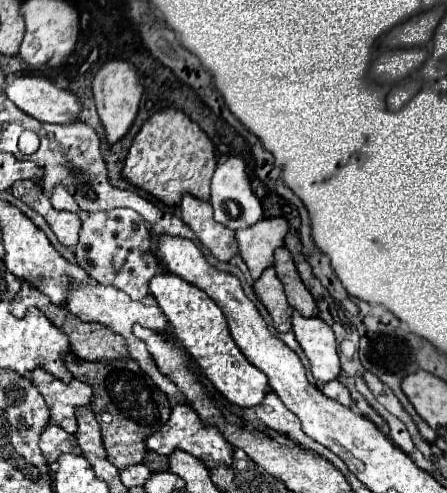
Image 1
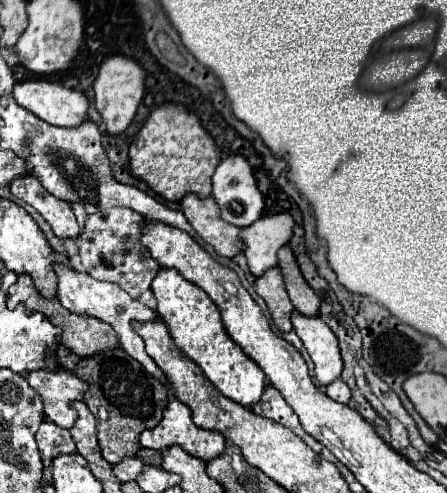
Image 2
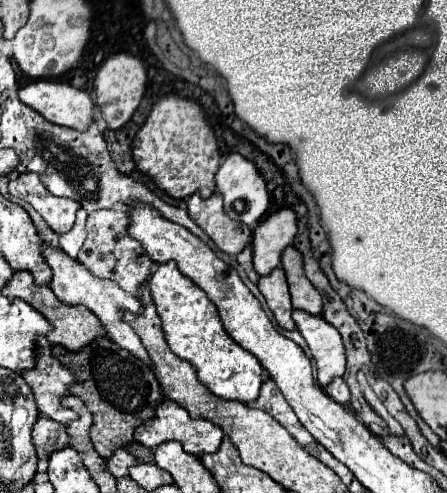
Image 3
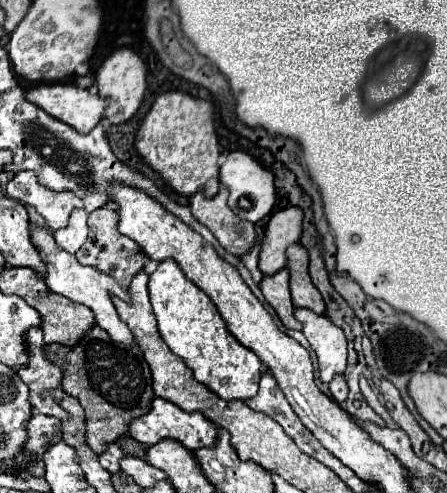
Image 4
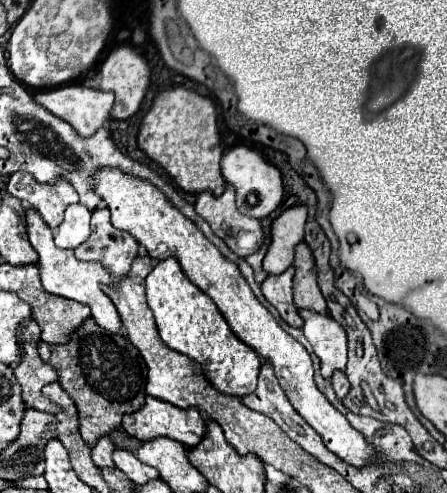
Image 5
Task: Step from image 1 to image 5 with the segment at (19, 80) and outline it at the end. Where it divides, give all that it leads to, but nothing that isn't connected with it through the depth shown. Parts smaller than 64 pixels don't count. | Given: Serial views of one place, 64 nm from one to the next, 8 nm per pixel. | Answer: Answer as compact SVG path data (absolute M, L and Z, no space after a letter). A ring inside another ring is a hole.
M80 84L38 92L34 100L54 116L68 122L84 138L92 136L98 128L104 126L104 122L110 120L110 110L114 106L112 92L90 90Z

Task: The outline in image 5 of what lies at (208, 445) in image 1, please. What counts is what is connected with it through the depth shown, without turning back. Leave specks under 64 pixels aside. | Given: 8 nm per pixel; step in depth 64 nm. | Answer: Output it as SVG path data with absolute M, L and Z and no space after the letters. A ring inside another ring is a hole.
M146 396L144 406L138 412L124 414L122 428L130 436L134 436L134 438L138 438L142 442L144 440L166 436L166 438L172 438L172 440L182 442L188 448L196 446L204 438L204 420L202 420L202 416L200 416L200 412L196 408L176 408L174 404L168 404L168 402L158 400L154 396Z

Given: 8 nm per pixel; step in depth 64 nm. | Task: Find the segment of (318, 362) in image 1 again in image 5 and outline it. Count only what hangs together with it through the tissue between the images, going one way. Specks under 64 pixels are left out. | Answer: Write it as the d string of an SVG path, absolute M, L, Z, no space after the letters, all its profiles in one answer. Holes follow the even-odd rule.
M300 310L304 320L304 336L312 344L314 354L320 358L320 372L330 378L336 370L346 368L346 332L328 314Z

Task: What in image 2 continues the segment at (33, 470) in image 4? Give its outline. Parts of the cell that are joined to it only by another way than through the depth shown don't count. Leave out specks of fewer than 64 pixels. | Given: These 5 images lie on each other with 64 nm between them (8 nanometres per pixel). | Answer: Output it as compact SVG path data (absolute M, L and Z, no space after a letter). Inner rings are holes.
M44 420L36 432L36 442L38 442L38 450L42 456L42 464L48 470L52 464L52 458L56 458L58 454L66 454L66 452L76 452L74 440L70 436L70 432L66 428L60 428L56 424L52 424L50 420Z

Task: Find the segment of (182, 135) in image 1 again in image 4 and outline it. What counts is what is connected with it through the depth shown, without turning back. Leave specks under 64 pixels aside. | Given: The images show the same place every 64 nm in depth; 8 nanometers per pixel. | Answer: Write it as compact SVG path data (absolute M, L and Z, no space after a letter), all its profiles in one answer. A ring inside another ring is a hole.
M180 90L160 94L138 128L136 150L156 172L160 172L160 176L178 194L184 196L192 196L196 192L204 192L206 196L218 194L220 146L214 130L212 102L194 98Z

